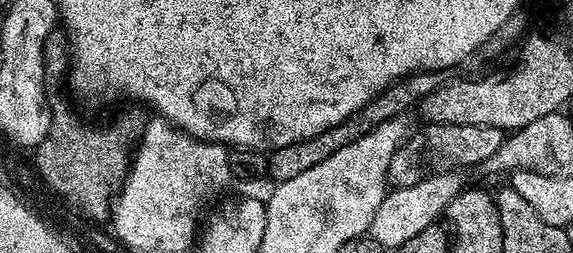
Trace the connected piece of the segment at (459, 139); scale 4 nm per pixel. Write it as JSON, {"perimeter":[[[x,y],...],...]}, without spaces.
{"perimeter":[[[425,123],[411,133],[408,139],[400,145],[399,150],[390,158],[388,167],[388,183],[392,188],[414,186],[414,182],[422,182],[427,176],[439,172],[454,172],[469,170],[482,166],[490,154],[495,154],[502,146],[506,135],[505,129],[494,126],[450,126],[449,124]]]}

